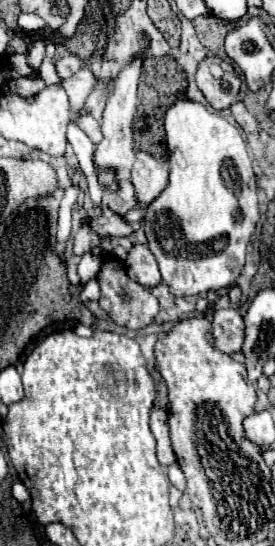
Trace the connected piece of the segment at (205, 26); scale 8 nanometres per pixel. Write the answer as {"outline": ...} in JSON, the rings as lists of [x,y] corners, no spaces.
{"outline":[[[194,21],[196,33],[208,49],[224,49],[224,37],[228,33],[228,25],[220,21]]]}

